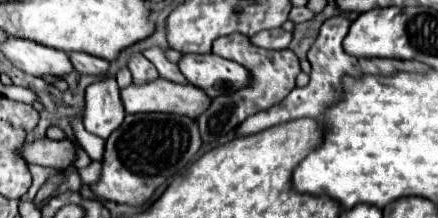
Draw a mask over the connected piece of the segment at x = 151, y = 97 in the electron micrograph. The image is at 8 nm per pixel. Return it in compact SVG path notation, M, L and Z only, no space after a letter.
M157 78L149 84L131 84L121 90L125 112L167 112L197 118L209 108L211 98L193 84L175 84Z

